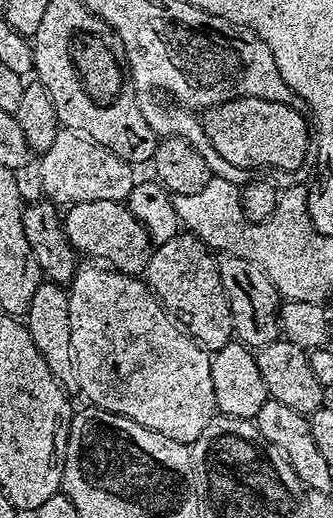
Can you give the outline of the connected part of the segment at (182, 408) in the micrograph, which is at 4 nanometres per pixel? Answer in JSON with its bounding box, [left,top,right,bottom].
[67,265,217,443]

